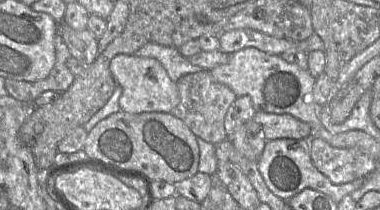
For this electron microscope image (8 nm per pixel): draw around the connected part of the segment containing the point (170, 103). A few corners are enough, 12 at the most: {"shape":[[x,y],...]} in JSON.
{"shape":[[118,54],[120,110],[171,111],[177,84],[156,59]]}

